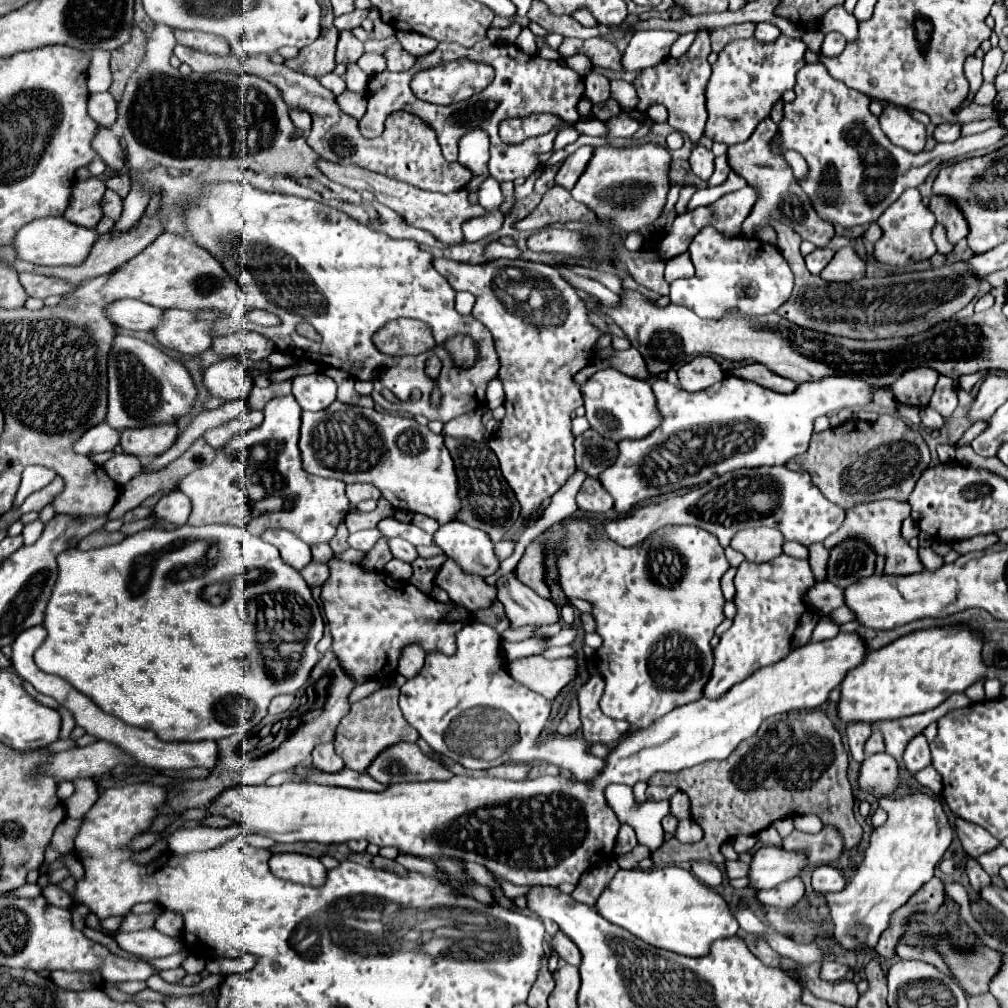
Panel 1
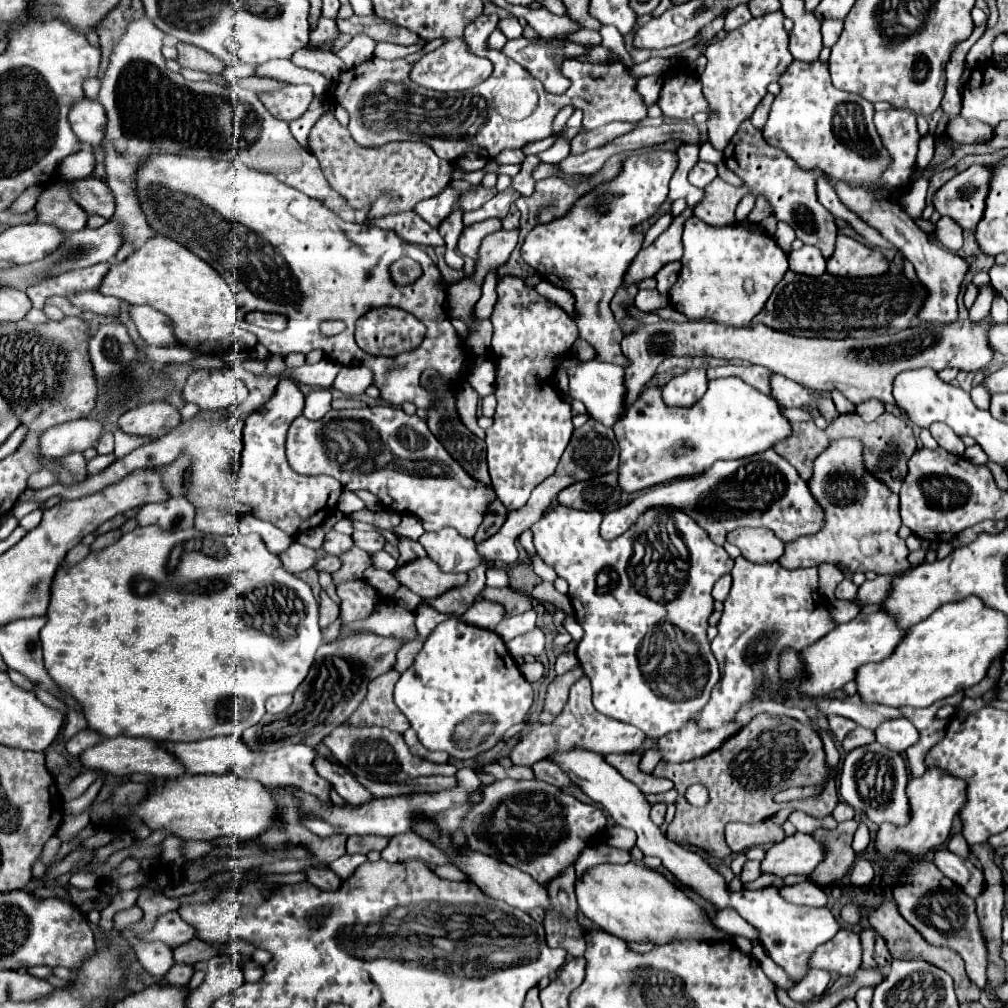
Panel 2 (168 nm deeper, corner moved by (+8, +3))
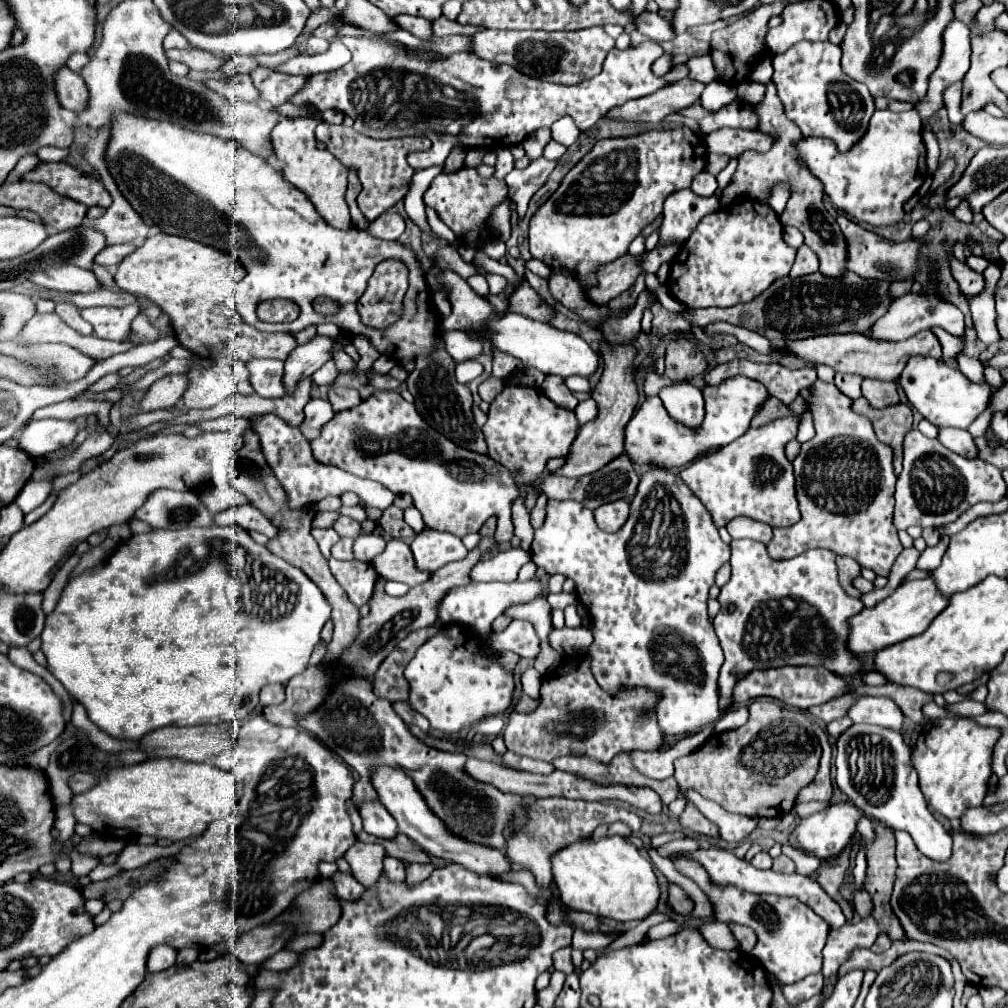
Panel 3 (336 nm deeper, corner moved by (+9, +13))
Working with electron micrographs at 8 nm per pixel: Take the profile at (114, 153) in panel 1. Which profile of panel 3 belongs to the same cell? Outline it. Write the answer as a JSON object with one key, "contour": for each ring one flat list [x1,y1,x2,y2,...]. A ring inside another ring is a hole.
{"contour":[[68,67,56,73,56,93,64,109,72,113,82,113,88,107,88,87,84,79]]}

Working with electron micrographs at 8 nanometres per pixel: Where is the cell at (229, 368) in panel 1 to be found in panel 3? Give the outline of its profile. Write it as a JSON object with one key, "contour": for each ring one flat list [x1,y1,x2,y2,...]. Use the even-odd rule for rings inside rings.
{"contour":[[216,365,208,369,194,367,188,371,188,389,182,399,188,409,208,409,234,395,236,387,238,379,234,377,230,365,222,369]]}

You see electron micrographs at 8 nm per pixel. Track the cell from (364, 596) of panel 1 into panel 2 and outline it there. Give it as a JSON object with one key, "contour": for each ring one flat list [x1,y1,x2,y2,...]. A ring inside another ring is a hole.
{"contour":[[363,579,339,583,337,595,341,597,341,623,343,625,369,617,375,605,379,603,379,593,371,585,367,585]]}

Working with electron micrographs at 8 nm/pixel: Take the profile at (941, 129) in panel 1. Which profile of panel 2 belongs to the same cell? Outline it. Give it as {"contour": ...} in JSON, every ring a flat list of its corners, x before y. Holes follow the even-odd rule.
{"contour":[[957,117,955,121,951,121,947,125,947,133,949,133,951,141,955,141,955,143,983,145,983,143,989,143,993,139,995,127,993,125,985,125,981,121,969,121,969,119]]}

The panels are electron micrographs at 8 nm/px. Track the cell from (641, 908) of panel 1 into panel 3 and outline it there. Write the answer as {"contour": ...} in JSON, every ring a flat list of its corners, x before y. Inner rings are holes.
{"contour":[[620,835,594,843,580,839,564,847,552,855,552,875,568,907,614,921,646,919,660,901,660,883,648,859,644,859,634,845,624,843]]}

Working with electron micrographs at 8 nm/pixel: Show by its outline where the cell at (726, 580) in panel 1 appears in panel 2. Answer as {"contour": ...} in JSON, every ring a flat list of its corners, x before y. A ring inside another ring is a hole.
{"contour":[[723,575,723,577,715,583,715,587,713,587,713,597,715,597,717,601,725,601,729,589,731,589,731,575]]}

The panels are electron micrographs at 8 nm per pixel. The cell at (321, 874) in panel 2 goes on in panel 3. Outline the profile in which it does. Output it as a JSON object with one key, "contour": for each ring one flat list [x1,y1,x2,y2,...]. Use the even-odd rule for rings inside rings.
{"contour":[[336,871,330,881,334,883,336,887,336,893,342,897,342,899,358,899,360,897,360,891,364,891,364,887,348,873,342,873,342,871]]}

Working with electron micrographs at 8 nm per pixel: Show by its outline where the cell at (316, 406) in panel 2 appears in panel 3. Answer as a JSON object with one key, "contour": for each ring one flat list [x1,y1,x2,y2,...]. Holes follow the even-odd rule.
{"contour":[[310,399,304,407,304,415,306,415,306,419,304,419,304,427,300,431,304,433,306,439,314,439,318,435,320,427,324,423,328,423,328,419,332,419,334,409,324,399]]}

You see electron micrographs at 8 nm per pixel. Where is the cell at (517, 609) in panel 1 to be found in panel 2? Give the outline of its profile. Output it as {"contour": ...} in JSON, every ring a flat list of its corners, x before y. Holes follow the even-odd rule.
{"contour":[[455,529,423,533,419,543,427,551,427,557,441,567,441,571,449,569,447,573,467,573,481,563,485,563,489,569,495,567,491,561,483,561,479,557,473,539,461,537]]}

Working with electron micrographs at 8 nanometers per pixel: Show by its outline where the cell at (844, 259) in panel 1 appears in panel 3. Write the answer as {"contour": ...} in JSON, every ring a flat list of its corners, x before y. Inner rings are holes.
{"contour":[[838,217,836,219,840,229,842,229,842,235,848,243,848,249,846,249,846,267,854,273,858,273,860,277,876,277,876,279,904,279,908,275,914,275,914,269,916,269,916,259,918,259,918,241,914,239,908,239,904,243,894,243,894,241,886,241,884,237,872,233,872,231,866,231,864,227,852,223,848,217]]}

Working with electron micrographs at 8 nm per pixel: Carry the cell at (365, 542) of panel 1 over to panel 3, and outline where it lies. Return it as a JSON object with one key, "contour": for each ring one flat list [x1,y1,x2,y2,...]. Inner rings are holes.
{"contour":[[312,529,312,537,318,541,324,557,330,557,330,547,340,539,340,535,332,529]]}

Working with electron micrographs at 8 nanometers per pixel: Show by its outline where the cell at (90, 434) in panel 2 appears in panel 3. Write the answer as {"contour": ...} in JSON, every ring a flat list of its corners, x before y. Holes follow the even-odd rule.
{"contour":[[62,419,32,421,22,429,20,447,32,457,42,457,50,451,70,445,78,429,80,427,74,421,62,421]]}

